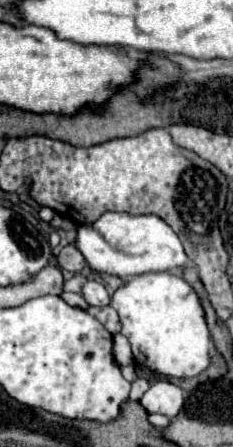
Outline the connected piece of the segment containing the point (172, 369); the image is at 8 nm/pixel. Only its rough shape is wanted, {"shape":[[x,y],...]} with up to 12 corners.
{"shape":[[135,275],[111,307],[137,365],[207,369],[211,335],[195,289]]}

